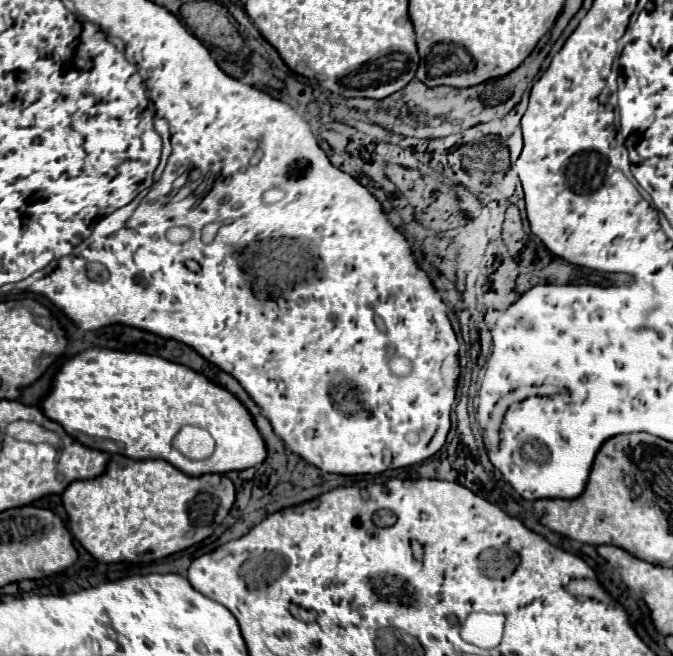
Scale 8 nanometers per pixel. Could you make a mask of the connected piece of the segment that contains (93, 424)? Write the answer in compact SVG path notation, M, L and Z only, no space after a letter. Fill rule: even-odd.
M88 349L72 359L68 359L54 377L54 385L50 395L42 401L42 411L52 421L58 421L68 435L80 441L86 447L100 449L106 453L120 453L132 459L166 459L186 475L204 475L204 473L228 473L228 471L244 471L254 465L260 465L268 451L264 437L260 435L248 407L230 391L220 387L218 383L206 379L206 375L180 365L166 361L158 355L146 353L126 353L112 349ZM184 425L206 427L214 441L214 453L204 461L192 461L184 457L174 445L174 435Z

